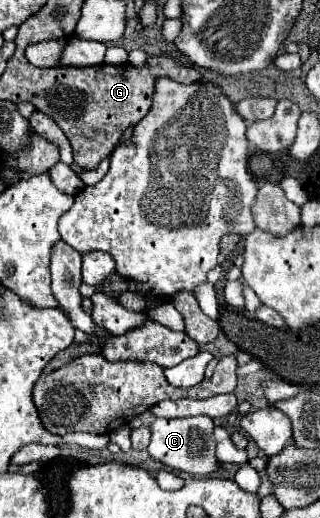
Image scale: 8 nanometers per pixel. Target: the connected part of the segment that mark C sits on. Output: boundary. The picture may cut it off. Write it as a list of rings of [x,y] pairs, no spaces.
[[[151,412],[139,414],[129,422],[131,428],[139,426],[149,426],[151,428],[151,444],[147,448],[149,456],[173,470],[187,472],[191,476],[209,476],[211,472],[217,472],[221,468],[221,462],[215,456],[215,436],[213,436],[213,420],[207,416],[187,416],[187,418],[177,418],[177,420],[167,420],[167,418],[157,418]]]

